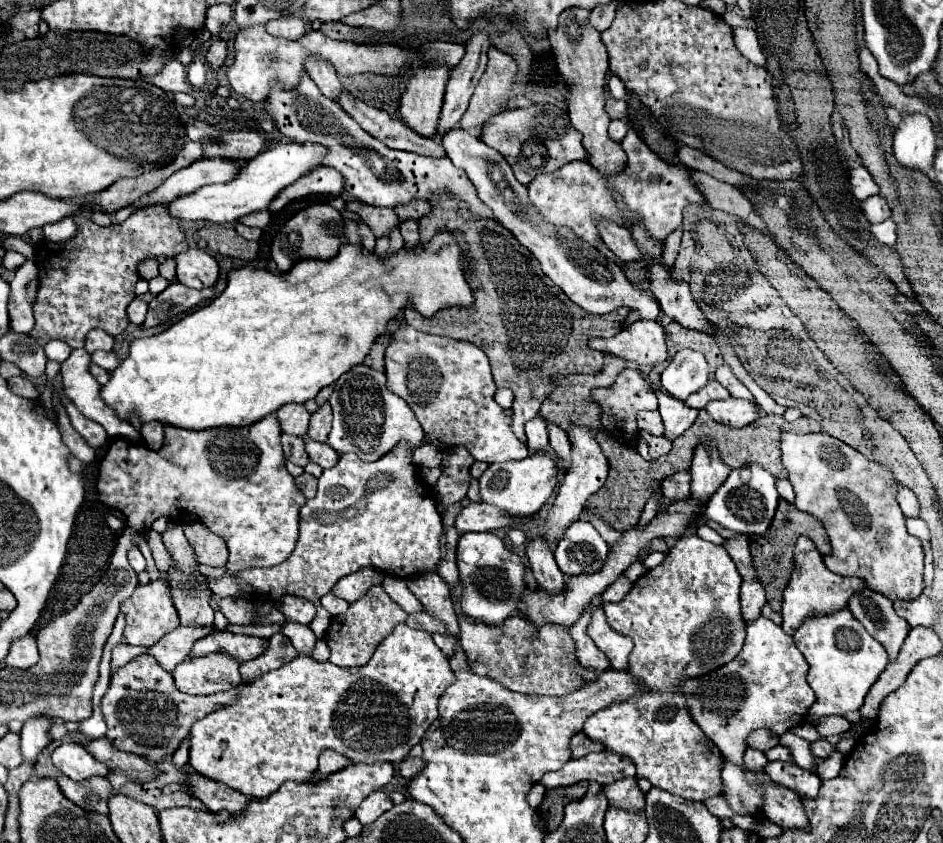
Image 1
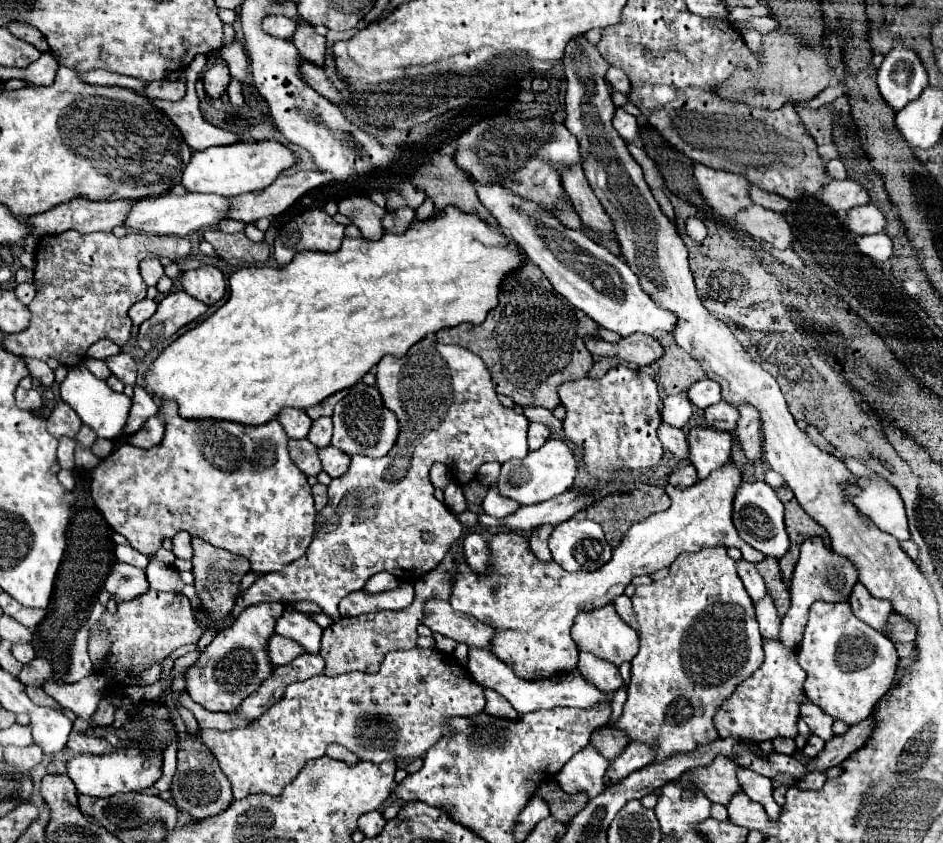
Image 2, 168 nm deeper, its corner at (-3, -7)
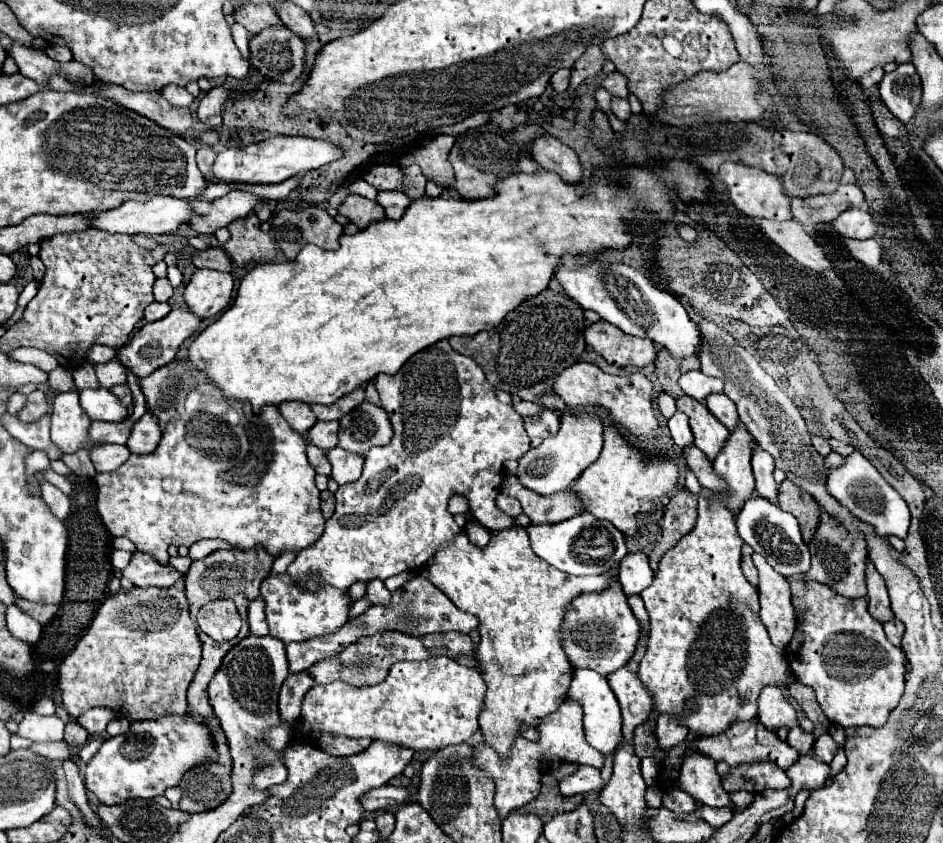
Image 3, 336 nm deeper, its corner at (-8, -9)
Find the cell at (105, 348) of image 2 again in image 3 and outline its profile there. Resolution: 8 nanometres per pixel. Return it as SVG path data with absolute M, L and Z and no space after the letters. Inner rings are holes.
M94 345L88 351L88 361L90 363L106 363L106 361L112 361L116 357L118 357L116 349L108 347L108 345Z

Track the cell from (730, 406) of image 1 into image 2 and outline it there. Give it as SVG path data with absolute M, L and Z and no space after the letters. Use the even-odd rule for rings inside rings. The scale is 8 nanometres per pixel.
M719 401L717 405L709 405L705 409L705 421L709 427L723 429L723 431L735 431L737 421L739 421L739 411L727 401Z

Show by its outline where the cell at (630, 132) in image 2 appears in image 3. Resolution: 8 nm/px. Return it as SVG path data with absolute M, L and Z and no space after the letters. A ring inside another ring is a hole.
M612 97L612 113L620 119L620 121L630 121L632 111L630 111L630 103L628 99L620 99L620 97Z

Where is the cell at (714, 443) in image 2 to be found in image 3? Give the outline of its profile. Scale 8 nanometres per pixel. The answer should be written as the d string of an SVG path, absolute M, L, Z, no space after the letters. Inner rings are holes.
M682 397L676 401L676 407L690 417L690 429L694 433L694 445L706 453L710 461L718 457L724 443L730 437L730 431L706 411L704 403L698 403L690 397Z

